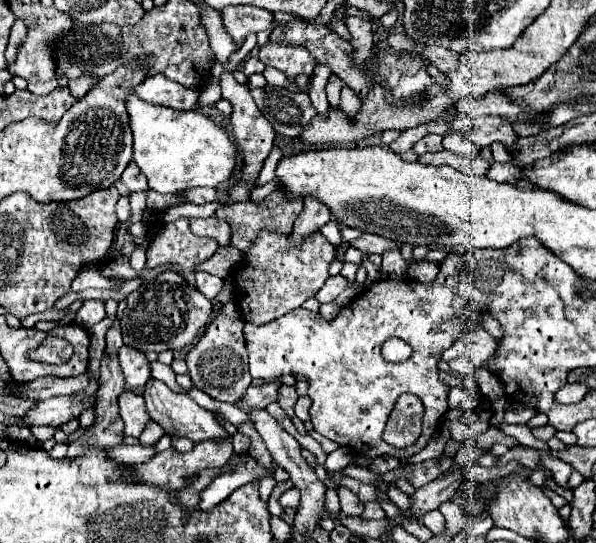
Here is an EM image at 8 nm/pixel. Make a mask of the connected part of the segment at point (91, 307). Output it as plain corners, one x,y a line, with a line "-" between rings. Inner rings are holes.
85,301
85,305
77,311
75,325
89,329
89,327
93,327
95,323
99,323
105,317
107,317
105,303
101,303
101,301

